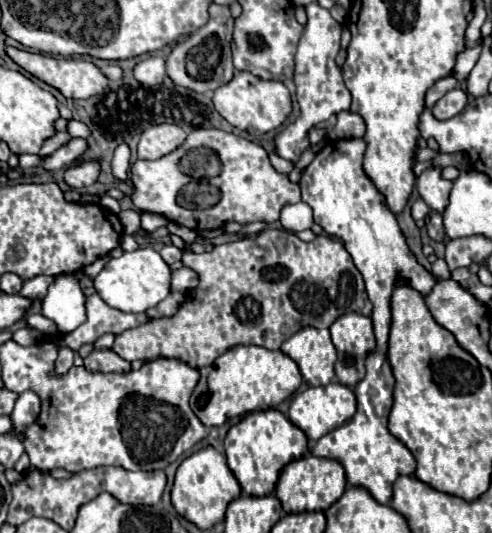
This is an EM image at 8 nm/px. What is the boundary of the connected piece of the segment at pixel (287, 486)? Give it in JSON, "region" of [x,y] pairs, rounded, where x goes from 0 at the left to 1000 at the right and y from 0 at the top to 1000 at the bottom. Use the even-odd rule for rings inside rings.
{"region":[[[626,854],[585,869],[573,880],[557,925],[569,936],[577,962],[618,962],[618,959],[663,959],[671,947],[679,947],[695,932],[699,921],[703,921],[699,876],[679,861]]]}

